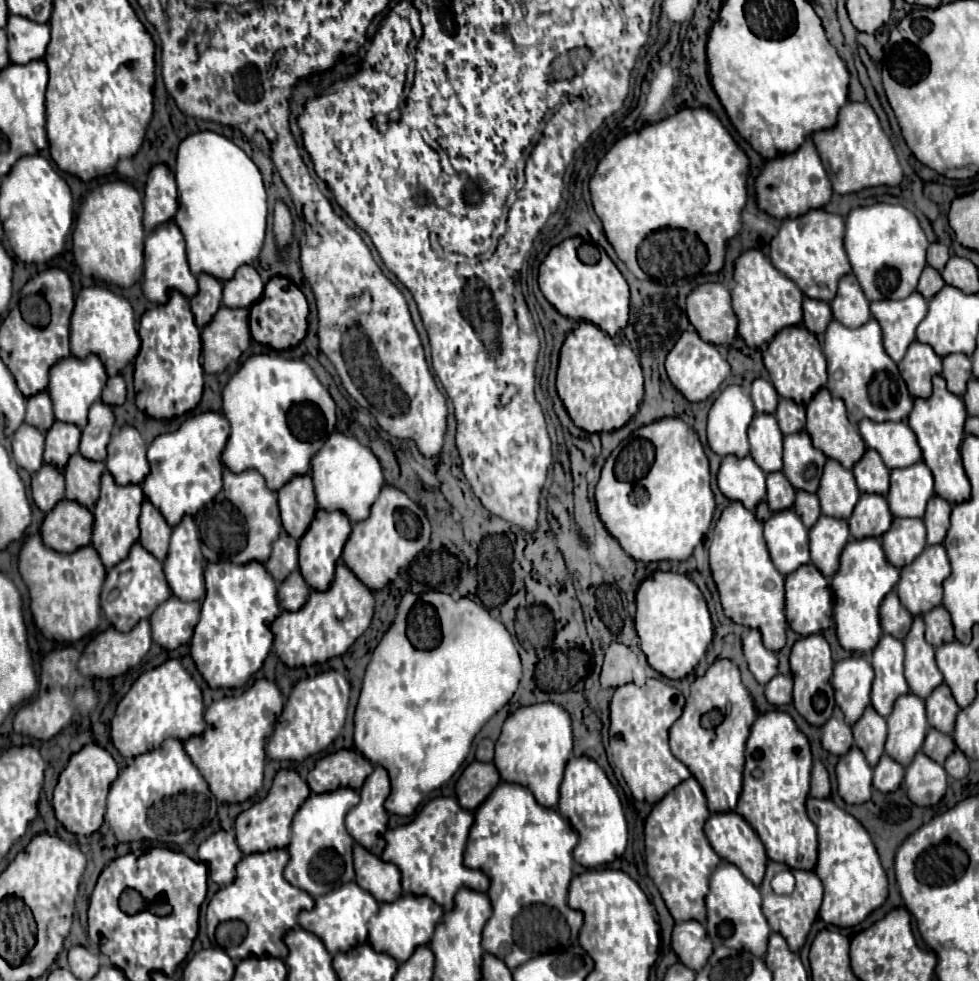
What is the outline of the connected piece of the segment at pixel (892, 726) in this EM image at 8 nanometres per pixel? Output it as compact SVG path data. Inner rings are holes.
M915 694L901 696L887 718L885 752L899 764L911 764L927 734L925 704Z

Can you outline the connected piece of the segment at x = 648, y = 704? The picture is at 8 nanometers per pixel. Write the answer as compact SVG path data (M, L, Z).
M649 680L645 686L625 684L617 688L611 698L609 754L615 766L621 770L636 801L655 804L671 788L691 776L687 766L671 754L667 744L669 728L681 716L683 706L683 694L677 688L663 684L661 680Z

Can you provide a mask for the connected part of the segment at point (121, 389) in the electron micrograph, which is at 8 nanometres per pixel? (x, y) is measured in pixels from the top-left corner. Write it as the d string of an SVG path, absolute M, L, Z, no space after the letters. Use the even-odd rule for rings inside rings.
M111 376L103 388L103 402L109 406L125 402L125 382L121 376Z

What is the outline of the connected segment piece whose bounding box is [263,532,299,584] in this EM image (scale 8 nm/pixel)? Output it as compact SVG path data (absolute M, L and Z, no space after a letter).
M281 532L281 536L273 542L271 556L263 566L277 584L283 582L293 570L297 570L297 546L297 540L287 536L287 532Z

